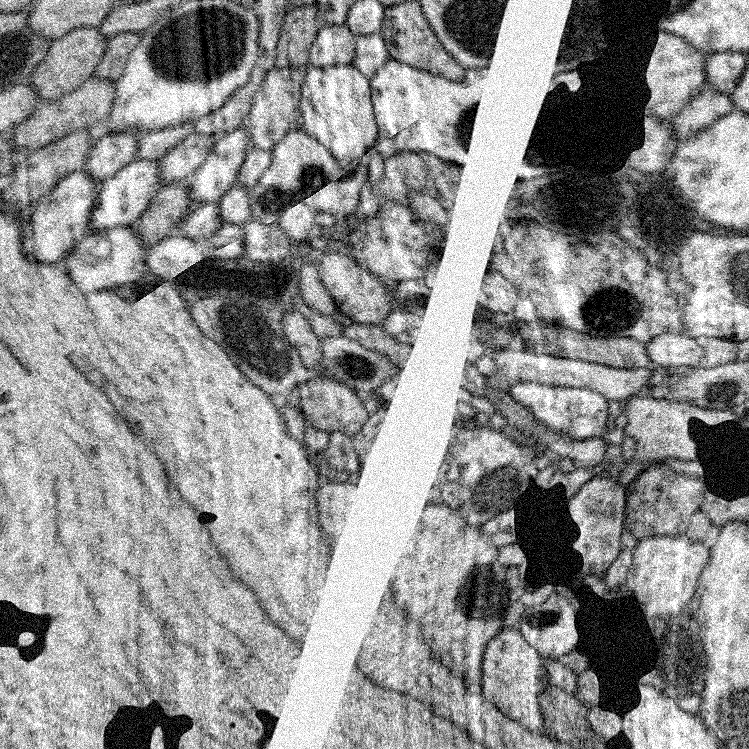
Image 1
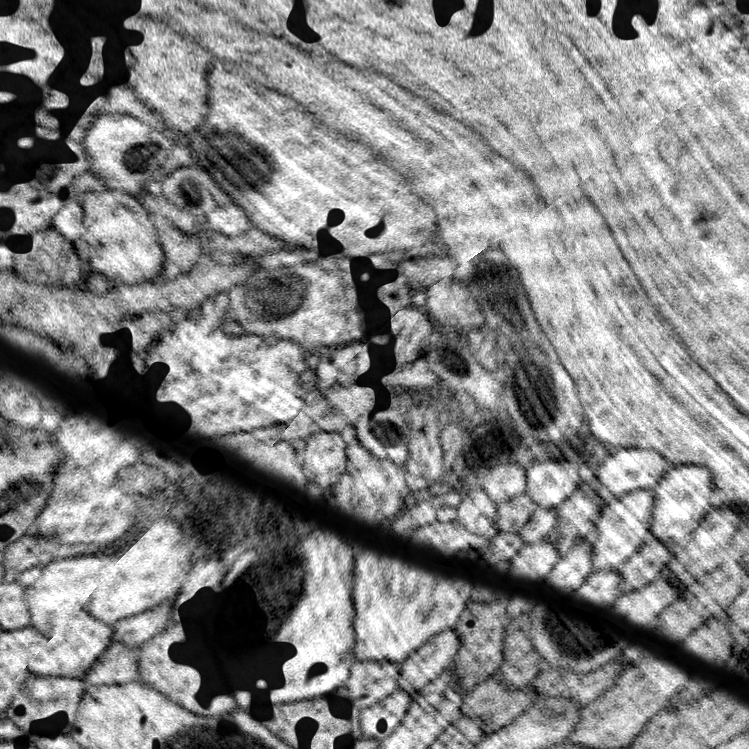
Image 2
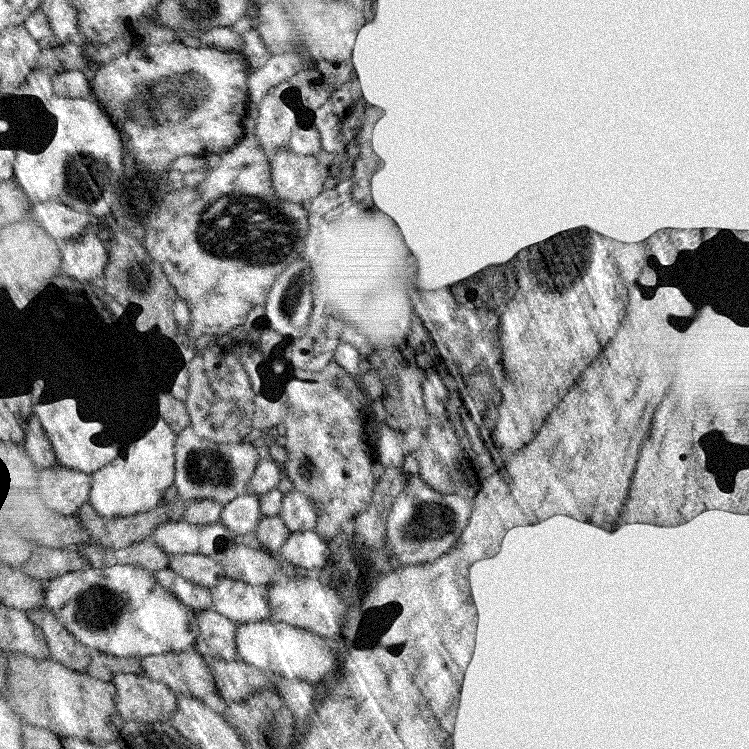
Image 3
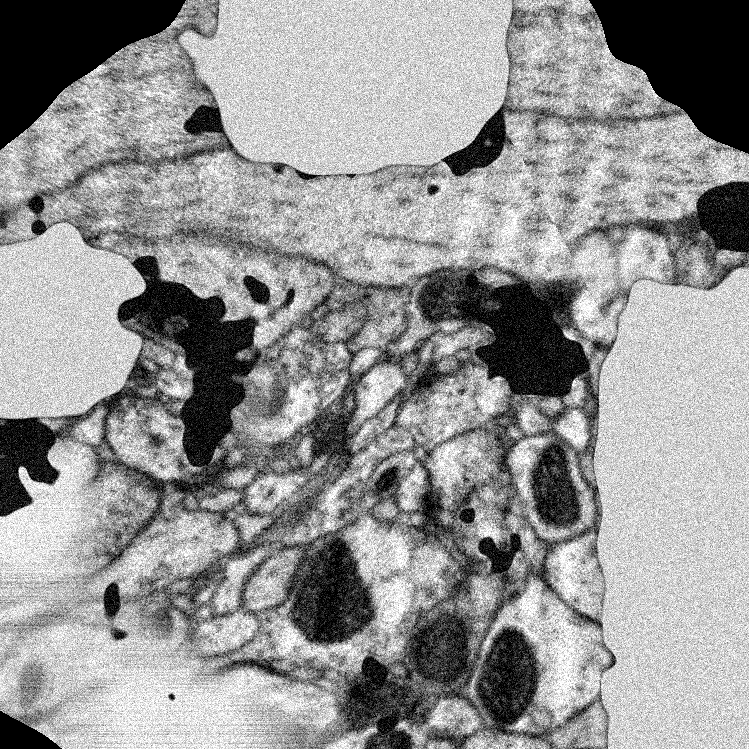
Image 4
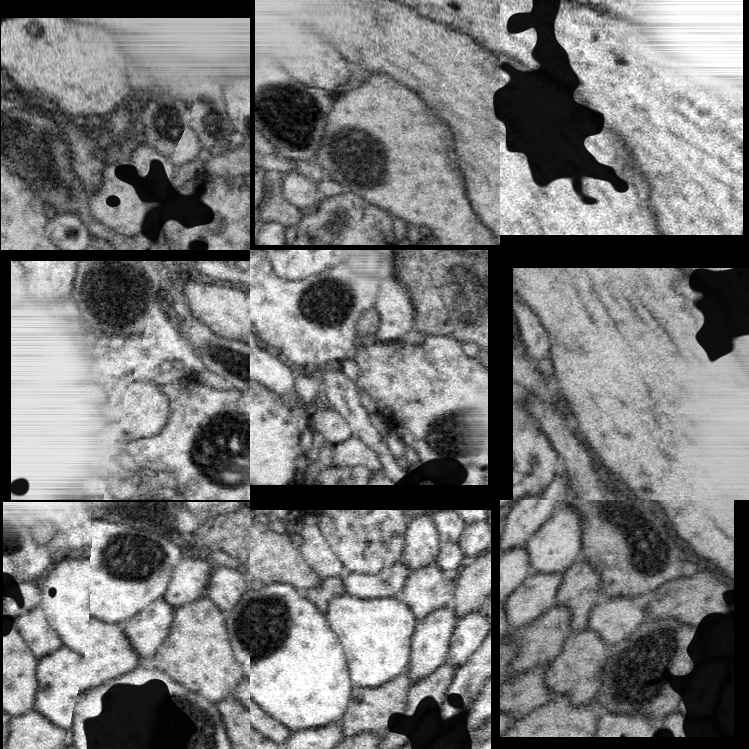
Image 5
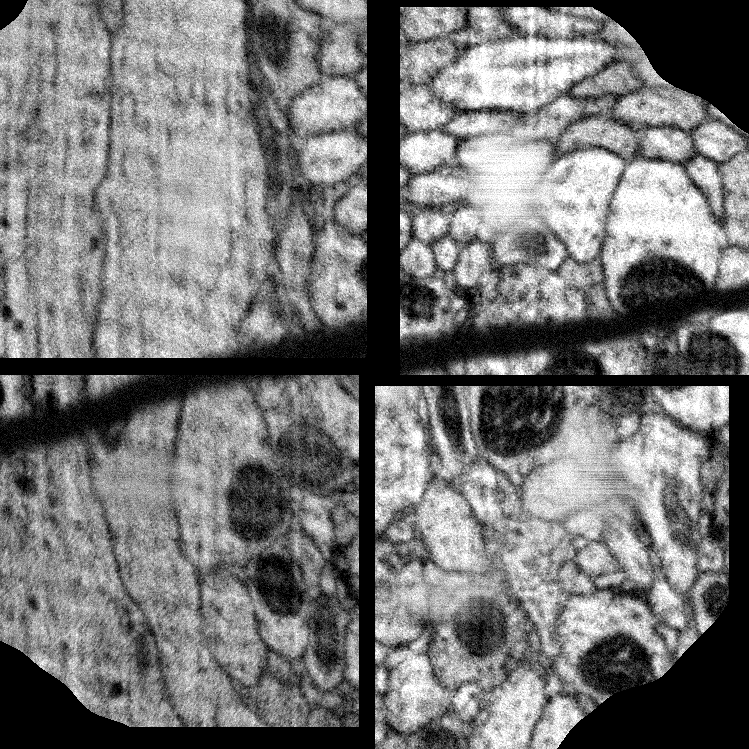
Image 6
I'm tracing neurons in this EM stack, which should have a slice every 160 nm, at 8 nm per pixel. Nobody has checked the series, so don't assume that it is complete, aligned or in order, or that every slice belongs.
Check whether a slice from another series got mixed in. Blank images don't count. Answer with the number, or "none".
none

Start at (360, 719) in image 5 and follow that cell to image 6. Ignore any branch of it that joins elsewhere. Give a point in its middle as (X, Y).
(603, 130)

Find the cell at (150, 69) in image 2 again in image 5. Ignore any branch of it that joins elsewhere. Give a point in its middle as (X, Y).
(311, 62)

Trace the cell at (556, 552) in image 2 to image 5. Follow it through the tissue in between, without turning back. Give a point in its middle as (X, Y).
(433, 636)

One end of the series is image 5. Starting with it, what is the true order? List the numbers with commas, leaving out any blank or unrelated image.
5, 6, 3, 4, 1, 2

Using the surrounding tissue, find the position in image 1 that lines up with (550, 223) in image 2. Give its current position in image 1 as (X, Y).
(239, 481)

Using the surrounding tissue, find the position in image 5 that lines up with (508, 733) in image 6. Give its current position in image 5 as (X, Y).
(18, 240)

